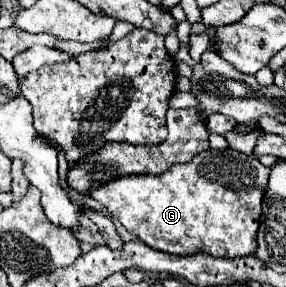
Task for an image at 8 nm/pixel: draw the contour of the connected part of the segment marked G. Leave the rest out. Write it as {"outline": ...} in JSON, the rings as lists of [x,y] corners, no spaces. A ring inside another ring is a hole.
{"outline":[[[208,149],[194,157],[190,163],[174,165],[162,175],[128,175],[90,191],[108,213],[118,219],[130,233],[152,249],[160,249],[172,255],[208,253],[214,257],[244,257],[256,251],[256,231],[260,225],[262,191],[266,189],[270,167],[264,167],[258,159],[248,157],[234,149]]]}

